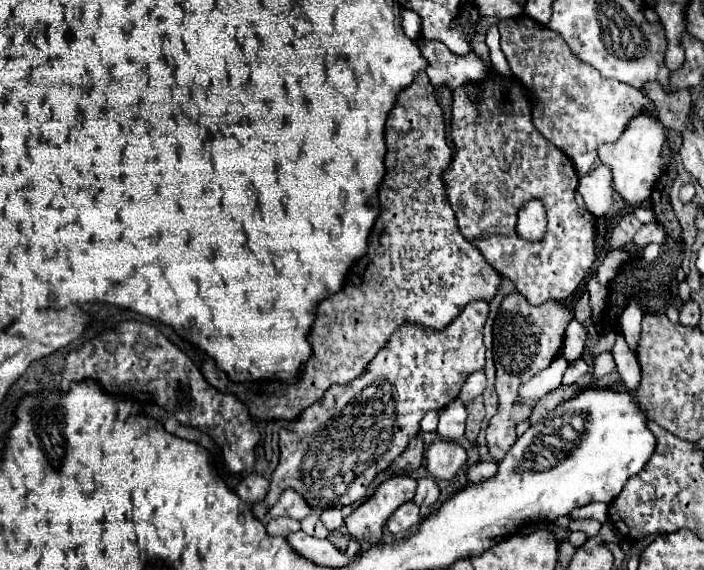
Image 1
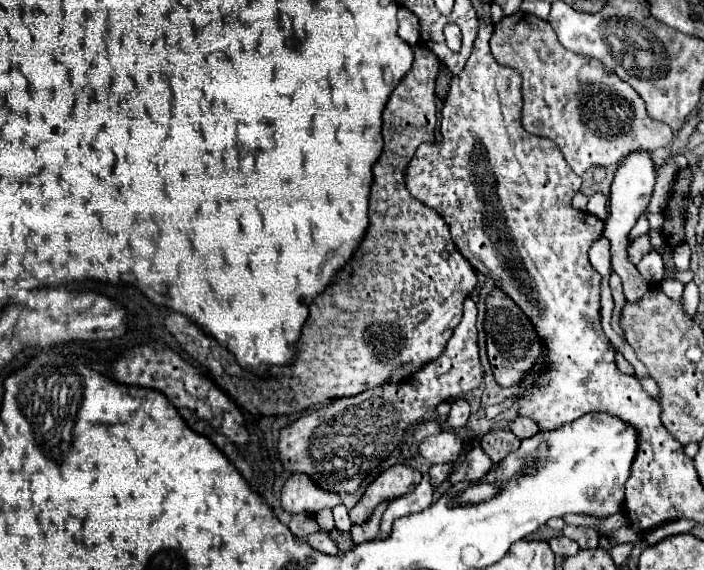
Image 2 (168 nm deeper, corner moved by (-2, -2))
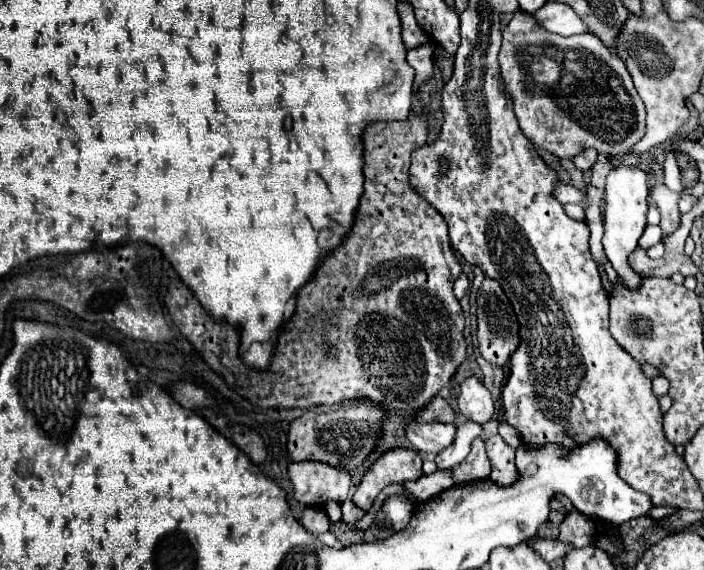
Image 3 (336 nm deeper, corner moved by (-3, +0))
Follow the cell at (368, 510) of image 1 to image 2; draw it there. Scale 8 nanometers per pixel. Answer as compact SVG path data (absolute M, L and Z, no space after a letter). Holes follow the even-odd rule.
M393 465L389 469L385 469L383 473L379 473L375 477L373 483L369 483L369 487L365 489L365 493L361 495L361 499L357 501L357 505L349 511L353 523L363 523L371 517L373 509L389 497L401 497L405 493L411 493L417 483L421 481L421 473L413 467L407 465Z

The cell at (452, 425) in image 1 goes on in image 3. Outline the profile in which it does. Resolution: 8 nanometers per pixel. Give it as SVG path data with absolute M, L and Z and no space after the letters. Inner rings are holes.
M468 377L460 385L460 395L458 395L456 403L458 403L460 413L466 419L476 421L480 425L490 421L490 417L494 413L494 403L492 403L490 393L476 377Z

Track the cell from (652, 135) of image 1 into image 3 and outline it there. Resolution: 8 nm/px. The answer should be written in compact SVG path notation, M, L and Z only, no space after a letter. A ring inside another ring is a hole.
M620 165L606 177L606 209L604 209L604 237L602 245L608 261L616 269L624 287L636 291L642 285L642 277L628 265L628 255L638 247L638 239L646 227L646 197L648 197L648 175L640 165Z

